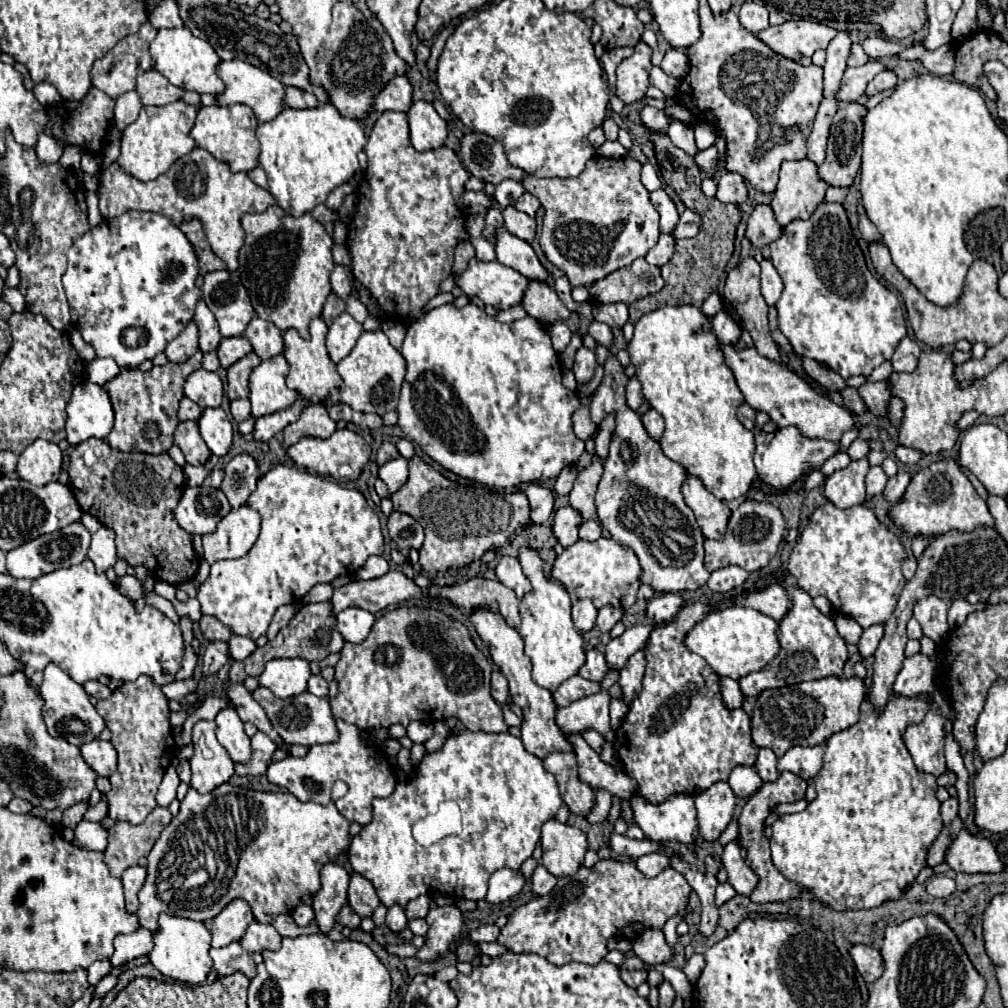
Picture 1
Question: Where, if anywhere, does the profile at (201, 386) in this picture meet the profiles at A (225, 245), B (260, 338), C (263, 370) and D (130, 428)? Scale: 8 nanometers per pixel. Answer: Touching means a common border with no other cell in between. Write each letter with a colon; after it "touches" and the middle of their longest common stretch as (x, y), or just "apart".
A: apart
B: apart
C: apart
D: touches (187, 377)

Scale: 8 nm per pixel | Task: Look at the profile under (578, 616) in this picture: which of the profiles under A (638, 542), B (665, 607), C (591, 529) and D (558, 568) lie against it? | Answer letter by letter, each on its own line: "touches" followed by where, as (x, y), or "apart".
A: apart
B: apart
C: apart
D: touches (589, 599)

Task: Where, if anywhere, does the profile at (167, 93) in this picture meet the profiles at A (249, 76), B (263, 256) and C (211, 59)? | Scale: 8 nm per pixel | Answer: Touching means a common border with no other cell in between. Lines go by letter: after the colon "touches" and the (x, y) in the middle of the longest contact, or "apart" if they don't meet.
A: apart
B: apart
C: touches (167, 80)

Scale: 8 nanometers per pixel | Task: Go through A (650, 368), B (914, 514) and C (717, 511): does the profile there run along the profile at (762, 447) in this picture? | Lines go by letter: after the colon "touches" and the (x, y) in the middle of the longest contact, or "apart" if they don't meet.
A: touches (752, 456)
B: apart
C: apart

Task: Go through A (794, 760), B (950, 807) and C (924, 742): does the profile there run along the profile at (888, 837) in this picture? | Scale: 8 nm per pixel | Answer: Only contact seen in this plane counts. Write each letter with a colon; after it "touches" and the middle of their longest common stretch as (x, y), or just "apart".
A: touches (822, 762)
B: touches (940, 815)
C: touches (907, 746)

